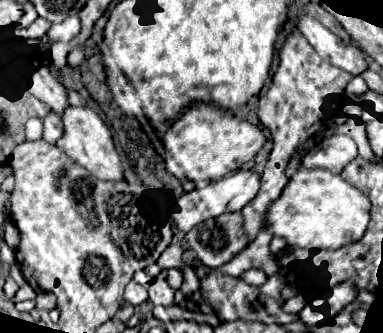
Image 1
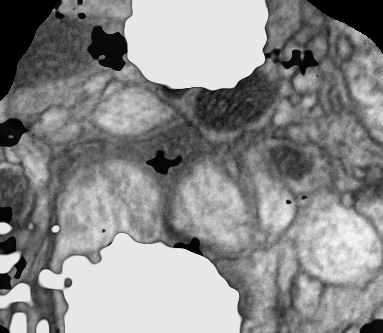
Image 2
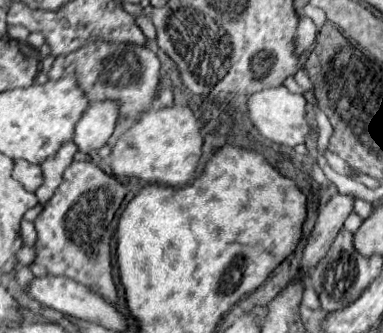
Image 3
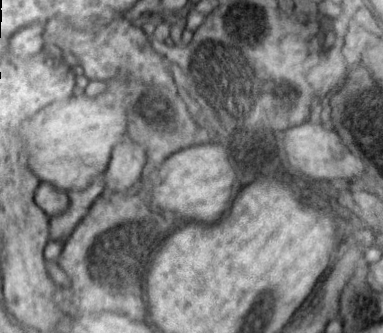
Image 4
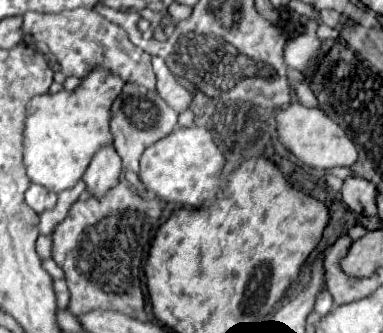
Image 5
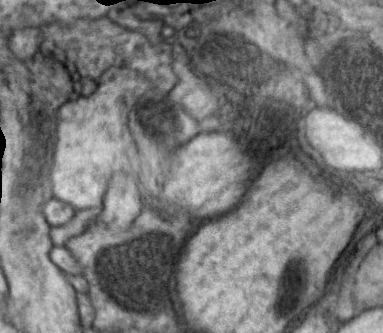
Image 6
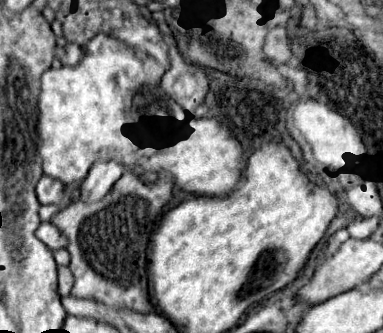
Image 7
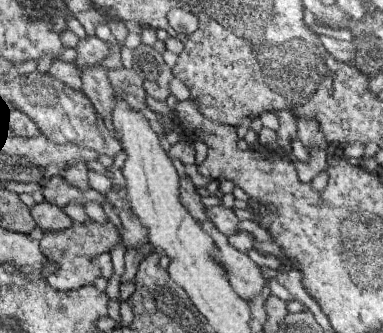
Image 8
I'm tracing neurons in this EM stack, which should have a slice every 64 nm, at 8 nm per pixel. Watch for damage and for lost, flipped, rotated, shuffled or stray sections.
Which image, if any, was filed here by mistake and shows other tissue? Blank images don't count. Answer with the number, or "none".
8

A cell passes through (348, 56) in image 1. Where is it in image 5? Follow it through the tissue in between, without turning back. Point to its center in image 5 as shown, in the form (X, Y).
(112, 326)

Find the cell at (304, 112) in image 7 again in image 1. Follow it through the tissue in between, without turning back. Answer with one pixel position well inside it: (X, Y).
(86, 140)

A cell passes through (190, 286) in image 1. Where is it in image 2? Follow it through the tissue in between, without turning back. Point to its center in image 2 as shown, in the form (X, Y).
(287, 113)

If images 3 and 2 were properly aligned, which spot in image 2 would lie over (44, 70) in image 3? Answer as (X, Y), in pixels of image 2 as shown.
(351, 189)

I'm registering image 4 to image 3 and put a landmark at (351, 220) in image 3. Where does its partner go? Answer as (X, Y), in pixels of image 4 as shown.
(371, 255)

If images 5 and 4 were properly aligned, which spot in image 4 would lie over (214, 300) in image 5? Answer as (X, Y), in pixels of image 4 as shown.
(218, 318)

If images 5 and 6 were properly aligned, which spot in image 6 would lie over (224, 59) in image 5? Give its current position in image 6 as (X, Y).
(247, 60)

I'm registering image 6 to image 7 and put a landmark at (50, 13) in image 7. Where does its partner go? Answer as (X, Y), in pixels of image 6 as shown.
(61, 51)

